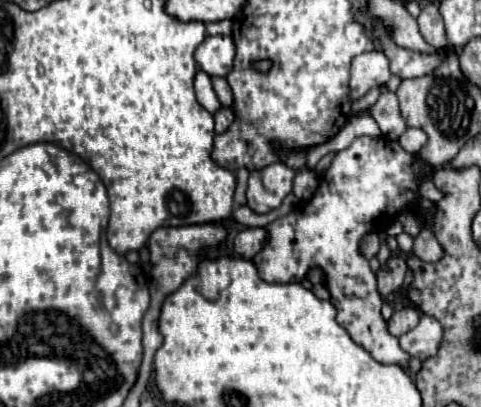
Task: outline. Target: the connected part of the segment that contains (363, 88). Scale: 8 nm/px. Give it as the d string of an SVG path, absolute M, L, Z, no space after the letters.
M370 51L354 57L350 69L350 99L360 99L368 89L384 85L390 75L388 57L382 51Z

